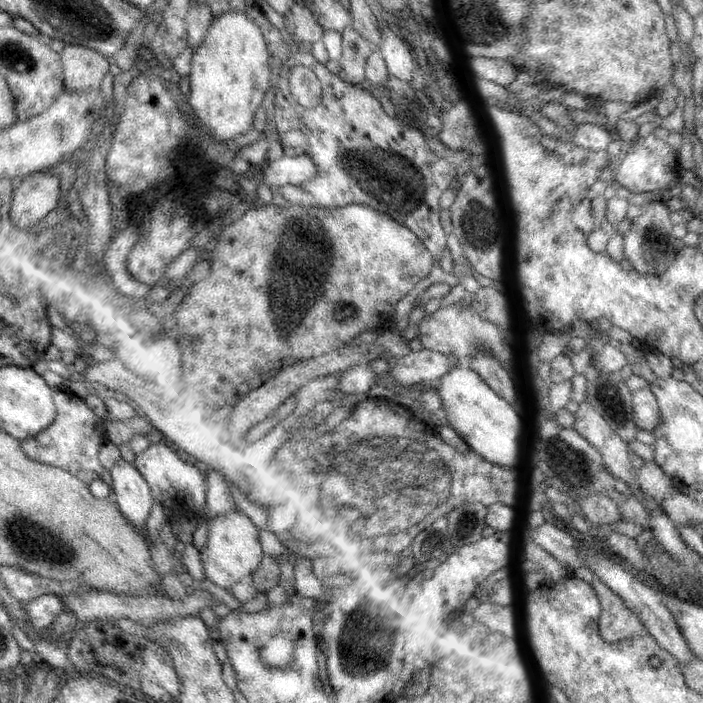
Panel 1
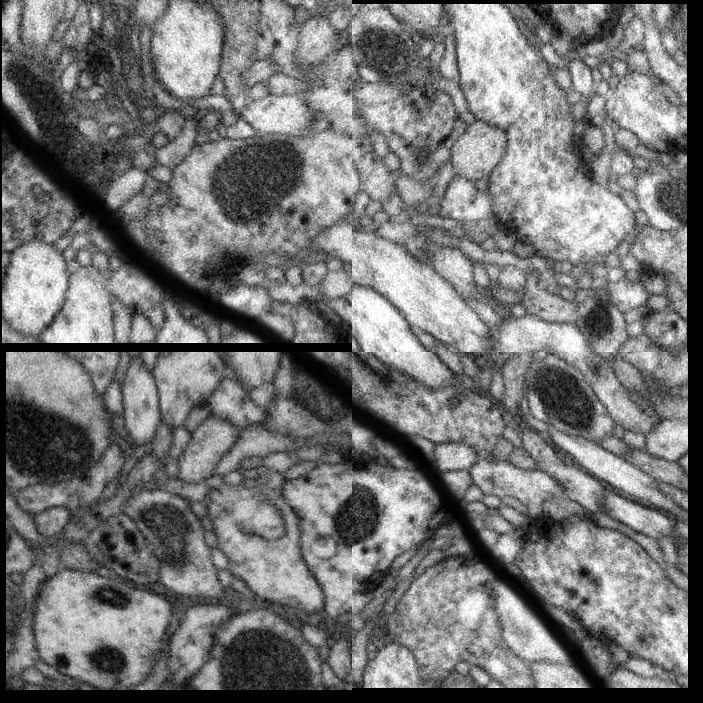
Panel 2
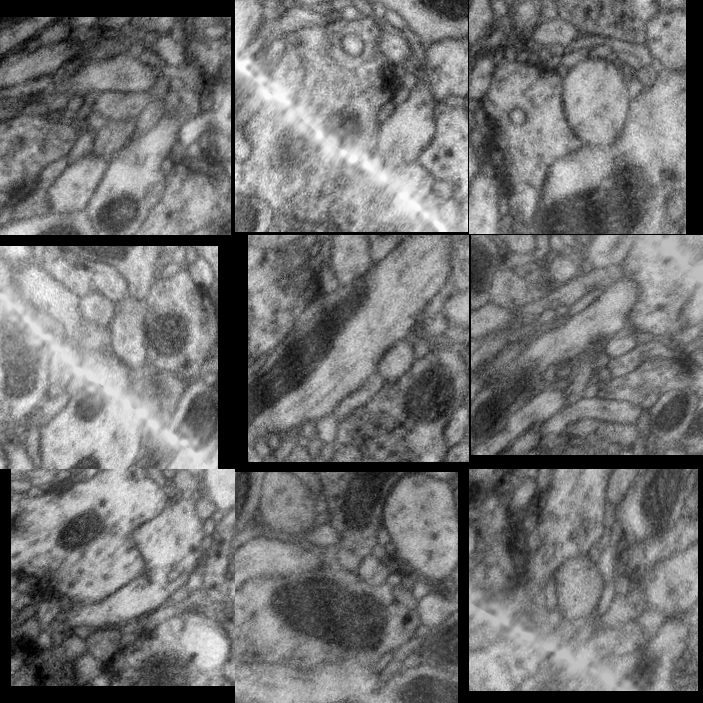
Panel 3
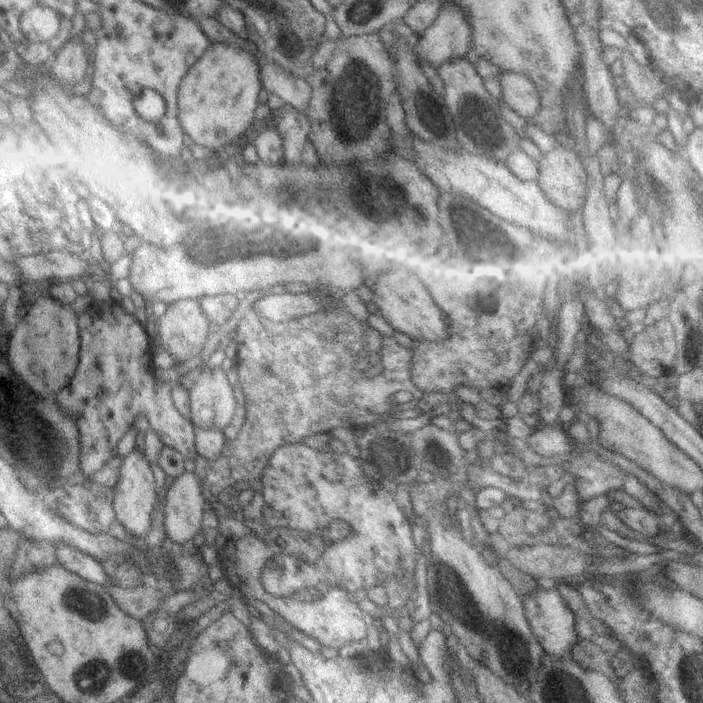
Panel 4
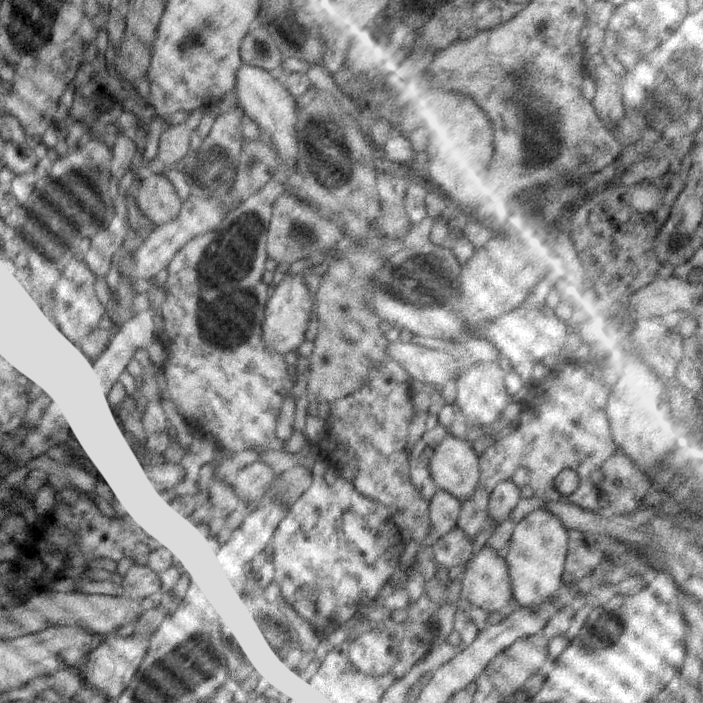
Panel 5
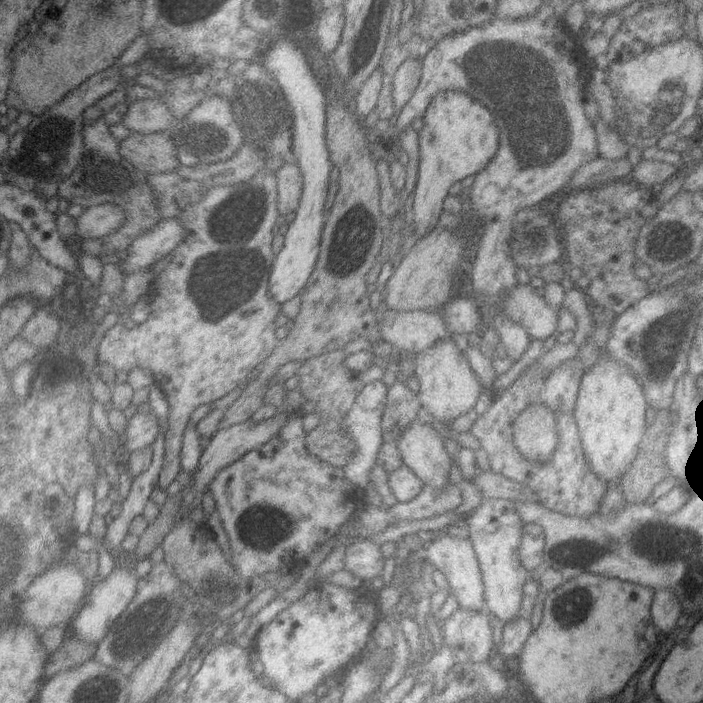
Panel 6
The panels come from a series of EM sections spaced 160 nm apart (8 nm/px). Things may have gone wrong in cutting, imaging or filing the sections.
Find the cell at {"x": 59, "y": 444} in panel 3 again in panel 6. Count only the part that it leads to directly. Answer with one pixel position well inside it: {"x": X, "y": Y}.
{"x": 592, "y": 635}

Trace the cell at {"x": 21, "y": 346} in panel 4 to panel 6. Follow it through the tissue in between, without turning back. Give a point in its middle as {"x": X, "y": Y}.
{"x": 610, "y": 412}

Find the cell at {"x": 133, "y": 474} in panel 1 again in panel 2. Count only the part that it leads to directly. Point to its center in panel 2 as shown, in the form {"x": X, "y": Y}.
{"x": 142, "y": 415}

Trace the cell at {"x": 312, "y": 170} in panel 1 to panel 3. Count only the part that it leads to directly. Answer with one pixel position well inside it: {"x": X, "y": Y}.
{"x": 678, "y": 584}

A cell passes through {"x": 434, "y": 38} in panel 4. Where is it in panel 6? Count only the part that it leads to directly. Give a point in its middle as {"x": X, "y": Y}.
{"x": 293, "y": 266}

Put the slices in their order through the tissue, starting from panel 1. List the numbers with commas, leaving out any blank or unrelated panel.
1, 2, 3, 4, 5, 6

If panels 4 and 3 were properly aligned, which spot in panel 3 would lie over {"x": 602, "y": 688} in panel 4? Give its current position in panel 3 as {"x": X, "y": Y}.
{"x": 38, "y": 218}

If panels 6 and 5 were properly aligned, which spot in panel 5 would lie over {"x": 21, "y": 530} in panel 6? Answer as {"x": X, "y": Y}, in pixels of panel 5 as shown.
{"x": 42, "y": 581}

